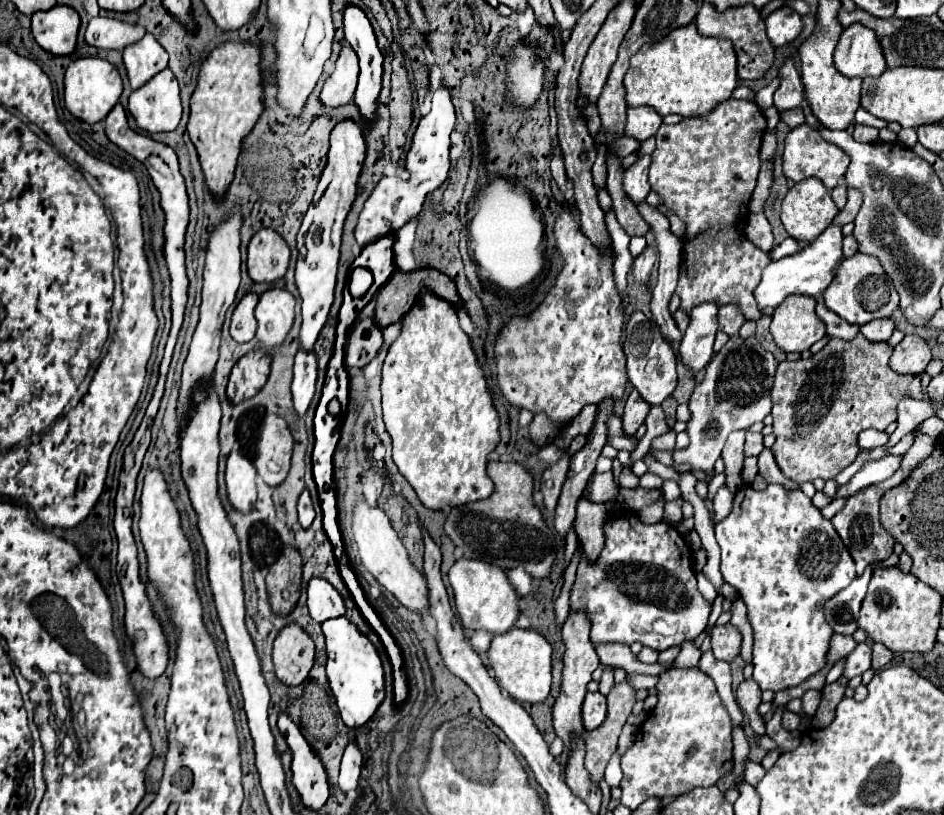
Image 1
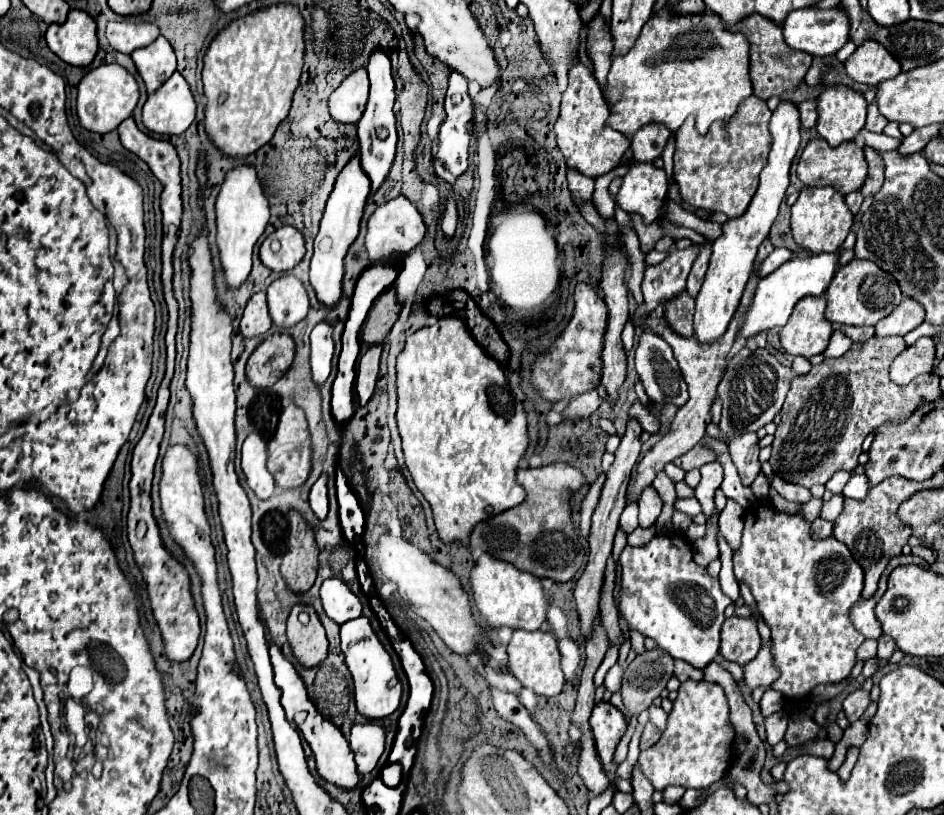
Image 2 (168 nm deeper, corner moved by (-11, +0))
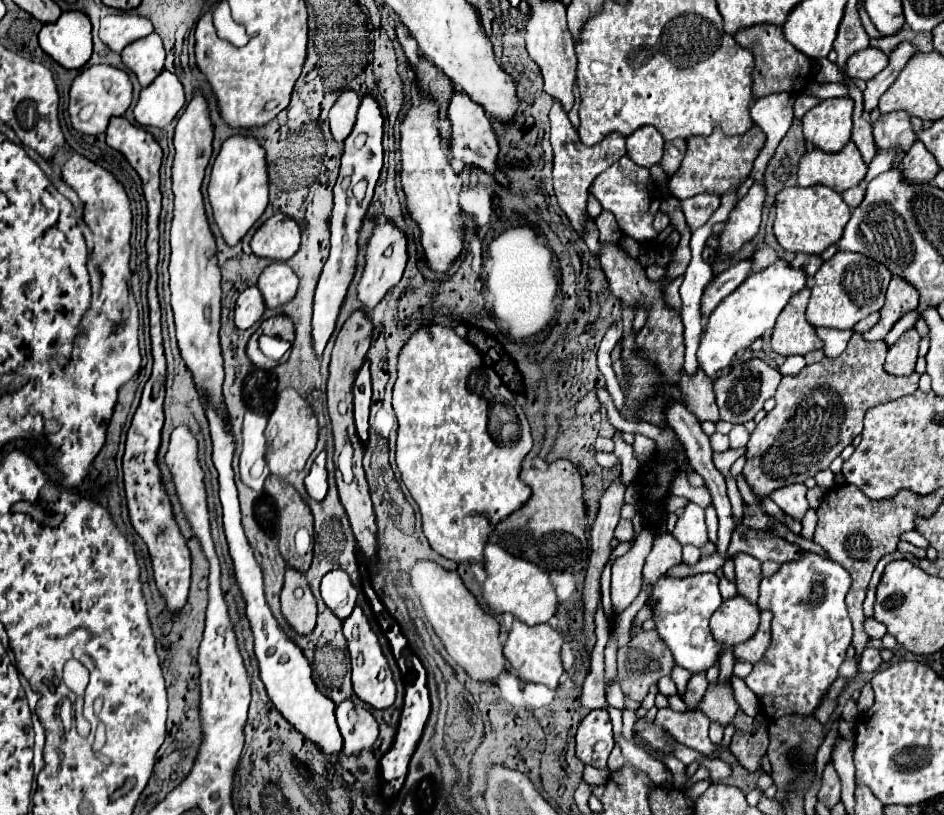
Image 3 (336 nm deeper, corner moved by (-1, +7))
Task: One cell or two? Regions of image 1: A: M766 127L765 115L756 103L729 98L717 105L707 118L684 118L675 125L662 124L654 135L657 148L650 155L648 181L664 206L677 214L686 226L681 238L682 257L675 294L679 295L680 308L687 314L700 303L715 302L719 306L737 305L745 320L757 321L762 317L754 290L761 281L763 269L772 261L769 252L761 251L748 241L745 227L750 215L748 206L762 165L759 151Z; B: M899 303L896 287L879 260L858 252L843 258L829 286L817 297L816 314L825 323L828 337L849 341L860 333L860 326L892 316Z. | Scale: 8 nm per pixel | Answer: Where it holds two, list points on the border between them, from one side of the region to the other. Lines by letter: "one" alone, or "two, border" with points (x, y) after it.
A: one
B: two, border (822, 297), (826, 308), (832, 310), (846, 321), (859, 326)

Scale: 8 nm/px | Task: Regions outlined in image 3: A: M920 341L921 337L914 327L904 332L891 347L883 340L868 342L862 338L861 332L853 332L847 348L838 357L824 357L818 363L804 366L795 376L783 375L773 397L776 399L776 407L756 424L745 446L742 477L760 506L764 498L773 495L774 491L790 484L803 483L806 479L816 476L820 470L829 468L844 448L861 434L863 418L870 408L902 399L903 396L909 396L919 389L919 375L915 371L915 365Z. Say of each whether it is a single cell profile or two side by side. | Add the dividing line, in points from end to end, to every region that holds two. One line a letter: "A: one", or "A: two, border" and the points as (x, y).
A: two, border (888, 346), (882, 366), (886, 372), (892, 375), (905, 376), (914, 370)

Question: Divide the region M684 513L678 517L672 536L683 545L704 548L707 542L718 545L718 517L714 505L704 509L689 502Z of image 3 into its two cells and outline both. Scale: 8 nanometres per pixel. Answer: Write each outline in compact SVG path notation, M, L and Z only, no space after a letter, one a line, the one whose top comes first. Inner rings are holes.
M689 502L684 508L684 513L678 517L672 536L683 545L694 545L699 549L709 542L707 526L705 522L705 509Z
M714 505L705 509L705 522L707 526L707 534L709 536L709 542L718 545L718 517Z

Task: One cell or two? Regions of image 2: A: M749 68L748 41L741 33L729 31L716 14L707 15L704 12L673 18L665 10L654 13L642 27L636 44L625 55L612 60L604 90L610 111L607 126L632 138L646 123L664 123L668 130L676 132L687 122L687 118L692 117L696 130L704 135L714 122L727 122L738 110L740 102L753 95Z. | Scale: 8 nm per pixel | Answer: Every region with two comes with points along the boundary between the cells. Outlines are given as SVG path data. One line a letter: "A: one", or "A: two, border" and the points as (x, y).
A: one

